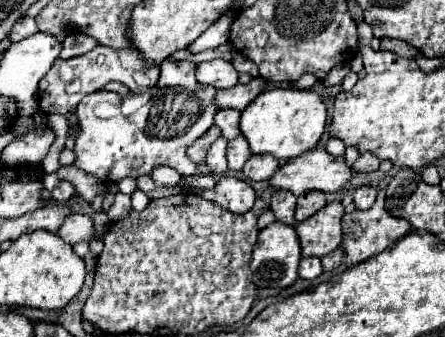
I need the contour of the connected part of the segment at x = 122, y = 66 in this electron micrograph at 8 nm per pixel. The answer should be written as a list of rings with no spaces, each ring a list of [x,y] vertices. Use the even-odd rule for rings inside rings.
[[[96,47],[80,57],[72,57],[72,59],[56,59],[56,63],[52,65],[52,69],[46,73],[46,77],[40,81],[40,89],[38,89],[38,103],[44,115],[50,113],[60,113],[66,115],[68,111],[76,109],[78,101],[82,97],[86,97],[88,93],[100,91],[106,83],[110,81],[120,81],[126,87],[134,87],[134,93],[144,93],[148,87],[154,87],[158,81],[160,69],[150,65],[148,61],[144,61],[142,53],[134,47],[128,49],[108,49],[108,47]],[[140,77],[148,77],[148,81],[144,83],[138,81]]]

